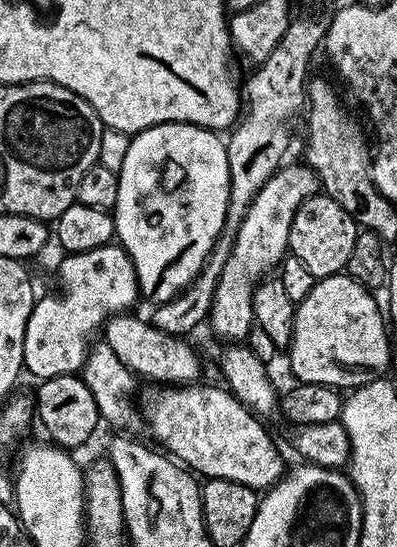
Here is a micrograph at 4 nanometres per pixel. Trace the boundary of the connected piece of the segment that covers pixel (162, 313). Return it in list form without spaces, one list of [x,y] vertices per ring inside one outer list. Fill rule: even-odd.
[[[292,18],[281,41],[273,45],[273,53],[269,53],[269,57],[265,57],[265,61],[252,70],[255,72],[248,77],[247,84],[242,84],[241,99],[245,110],[230,128],[231,136],[225,139],[229,157],[229,205],[223,228],[213,249],[207,254],[207,263],[199,270],[198,277],[178,297],[154,308],[155,312],[149,315],[151,326],[170,335],[187,337],[202,319],[204,322],[210,316],[213,293],[217,289],[221,269],[225,261],[229,261],[229,253],[233,253],[237,229],[241,229],[241,221],[245,221],[245,213],[249,213],[253,197],[261,193],[261,185],[265,185],[265,181],[269,181],[269,177],[284,166],[286,159],[283,158],[291,143],[291,118],[299,110],[299,114],[304,110],[305,84],[309,79],[307,70],[311,67],[315,50],[320,50],[324,34],[324,20]]]

